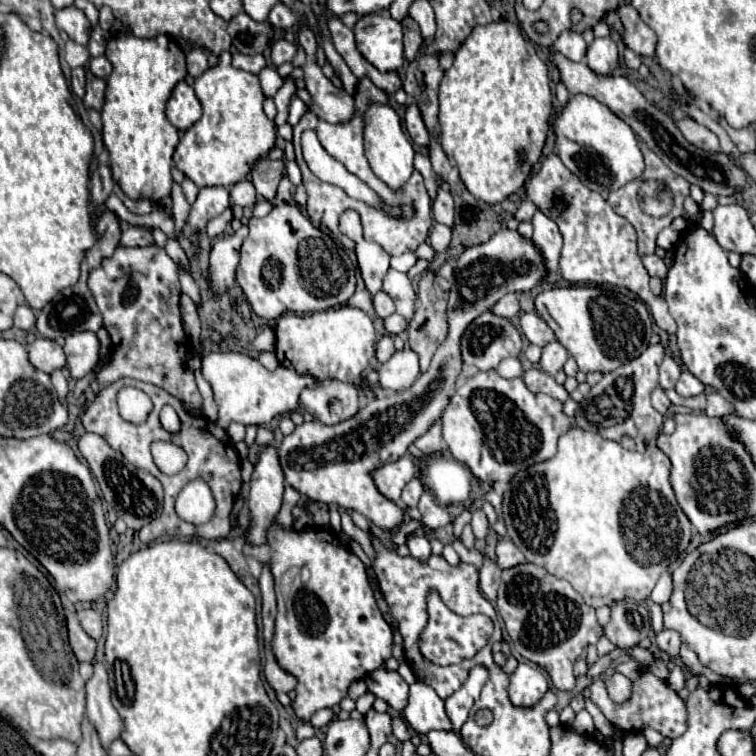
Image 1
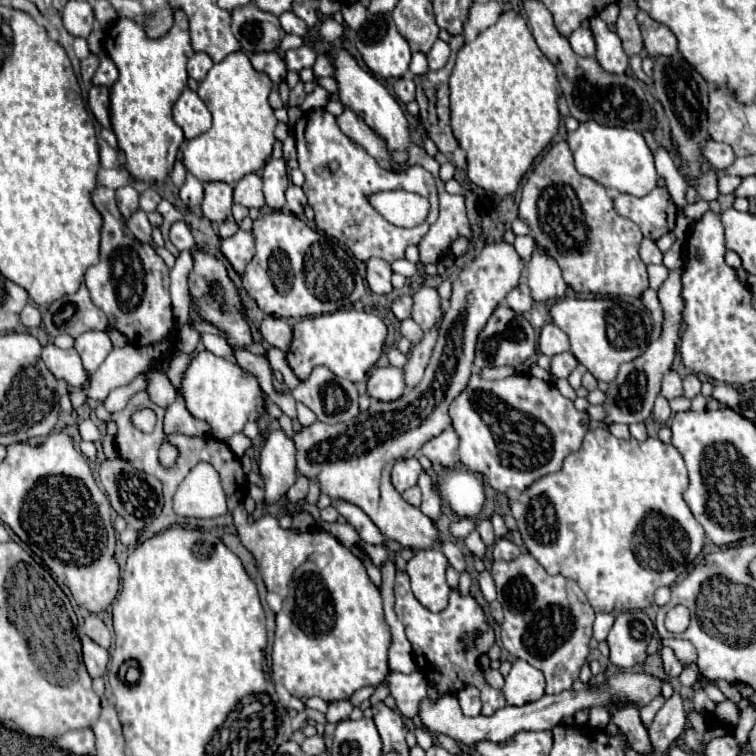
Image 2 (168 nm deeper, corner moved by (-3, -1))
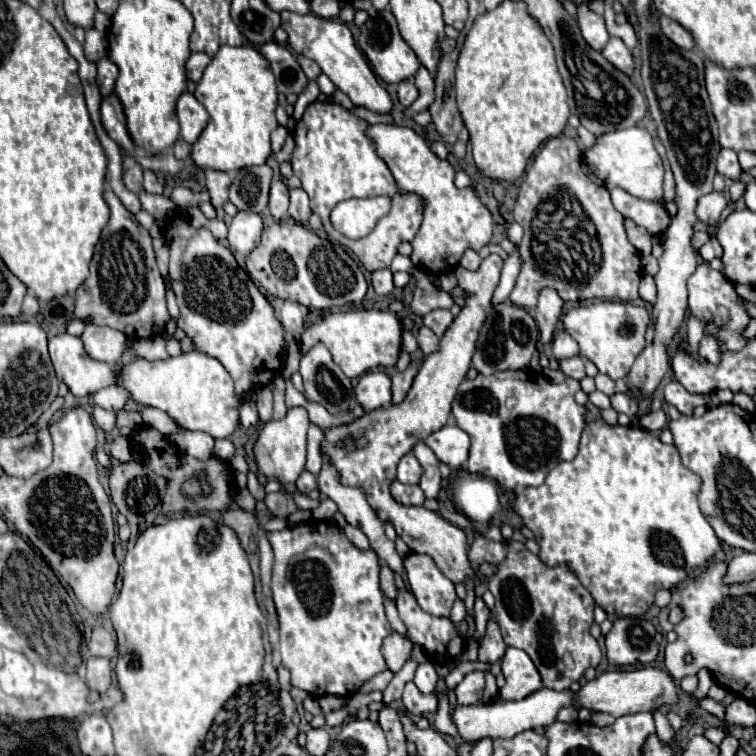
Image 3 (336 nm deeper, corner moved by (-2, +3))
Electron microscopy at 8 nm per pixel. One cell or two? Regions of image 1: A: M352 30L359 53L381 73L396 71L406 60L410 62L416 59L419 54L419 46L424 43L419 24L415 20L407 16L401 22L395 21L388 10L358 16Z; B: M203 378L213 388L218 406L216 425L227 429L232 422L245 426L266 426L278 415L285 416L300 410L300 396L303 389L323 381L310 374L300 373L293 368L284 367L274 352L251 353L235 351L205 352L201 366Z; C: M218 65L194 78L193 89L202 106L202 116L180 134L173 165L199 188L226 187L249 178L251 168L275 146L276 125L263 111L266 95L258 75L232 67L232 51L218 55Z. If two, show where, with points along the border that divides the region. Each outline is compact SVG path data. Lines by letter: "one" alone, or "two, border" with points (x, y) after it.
A: two, border (400, 22), (403, 33), (403, 57), (405, 60)
B: two, border (255, 355), (268, 370), (279, 366)
C: one

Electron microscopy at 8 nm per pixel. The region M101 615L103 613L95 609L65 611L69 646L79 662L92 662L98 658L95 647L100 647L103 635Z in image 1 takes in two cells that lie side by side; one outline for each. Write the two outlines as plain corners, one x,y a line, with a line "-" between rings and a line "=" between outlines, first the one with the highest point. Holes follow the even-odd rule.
75,609
75,614
79,620
79,624
85,630
85,633
97,643
101,643
101,635
103,635
103,621
101,621
101,611
95,611
95,609
81,609
78,611
=
65,611
65,620
68,631
69,646
73,650
79,662
92,662
98,658
95,655
95,647
100,647
96,640
85,633
79,624
75,611

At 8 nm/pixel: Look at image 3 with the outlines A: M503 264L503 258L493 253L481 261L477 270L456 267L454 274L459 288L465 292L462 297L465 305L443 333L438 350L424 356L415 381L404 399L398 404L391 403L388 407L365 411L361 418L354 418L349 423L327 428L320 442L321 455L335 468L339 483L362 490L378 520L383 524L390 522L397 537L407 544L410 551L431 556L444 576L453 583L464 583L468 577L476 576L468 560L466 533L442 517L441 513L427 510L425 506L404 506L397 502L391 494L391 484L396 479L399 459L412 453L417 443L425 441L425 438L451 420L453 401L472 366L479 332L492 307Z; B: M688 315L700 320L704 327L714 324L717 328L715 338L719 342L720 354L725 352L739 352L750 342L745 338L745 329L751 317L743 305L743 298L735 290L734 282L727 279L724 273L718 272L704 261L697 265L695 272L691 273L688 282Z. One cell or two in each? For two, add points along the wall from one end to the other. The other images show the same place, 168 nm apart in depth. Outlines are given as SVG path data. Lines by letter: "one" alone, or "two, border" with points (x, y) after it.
A: one
B: one

